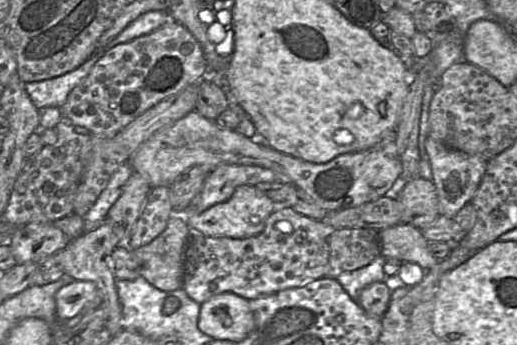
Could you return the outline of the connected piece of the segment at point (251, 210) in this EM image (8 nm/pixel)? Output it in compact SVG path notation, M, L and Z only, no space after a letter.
M242 185L236 188L227 201L215 204L202 212L191 211L189 207L182 216L190 229L206 236L242 239L261 233L264 230L266 219L275 208L276 203L264 193L260 186Z

